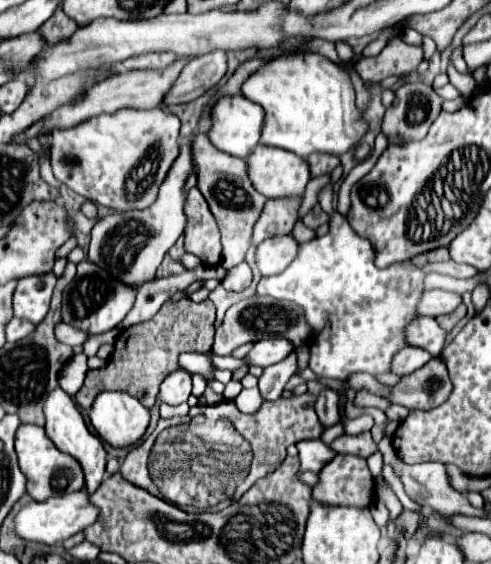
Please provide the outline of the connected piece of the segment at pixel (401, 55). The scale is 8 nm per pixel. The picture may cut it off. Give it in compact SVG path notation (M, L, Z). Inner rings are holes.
M394 37L376 57L362 57L354 69L362 81L382 81L390 75L414 73L424 57L422 47L404 43L400 37Z

